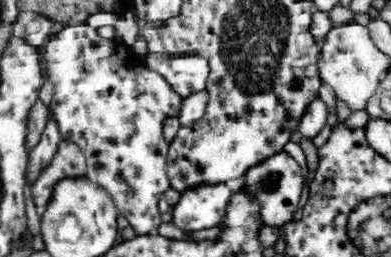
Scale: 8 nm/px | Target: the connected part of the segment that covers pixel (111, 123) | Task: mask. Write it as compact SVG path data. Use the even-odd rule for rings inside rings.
M85 22L64 27L60 32L51 34L49 40L42 48L41 56L45 58L47 76L54 84L53 100L50 105L51 114L59 126L61 137L77 144L81 152L83 152L87 170L85 178L103 187L103 190L111 195L119 214L125 216L133 227L135 237L156 233L162 223L161 213L159 212L159 196L171 187L166 172L168 143L164 140L164 123L169 118L179 118L179 112L181 112L181 106L183 106L183 98L179 97L176 92L173 92L171 85L157 71L147 67L144 63L144 57L137 54L133 47L125 46L119 39L107 40L106 38L101 38L99 33L97 33L97 29L87 25Z

